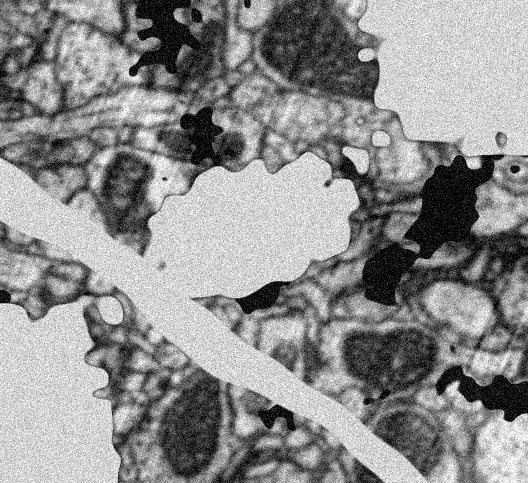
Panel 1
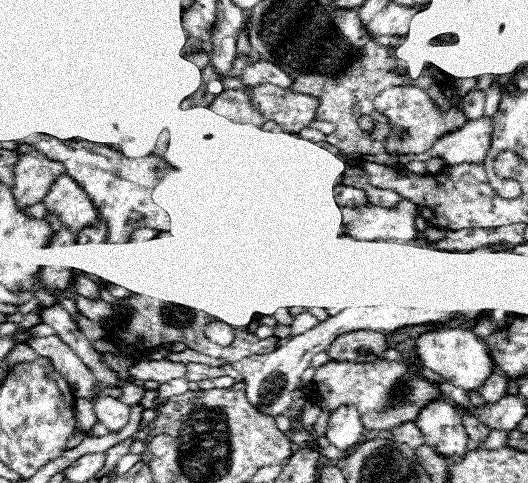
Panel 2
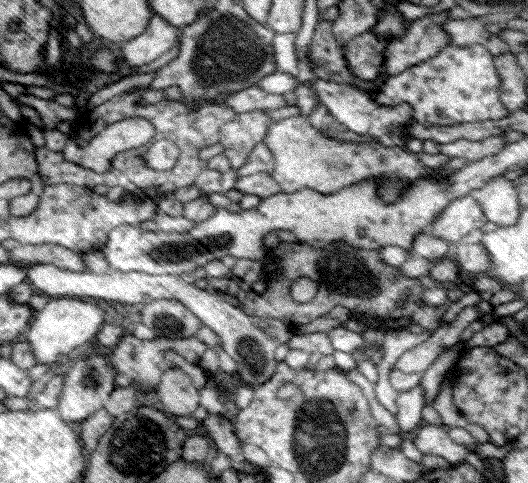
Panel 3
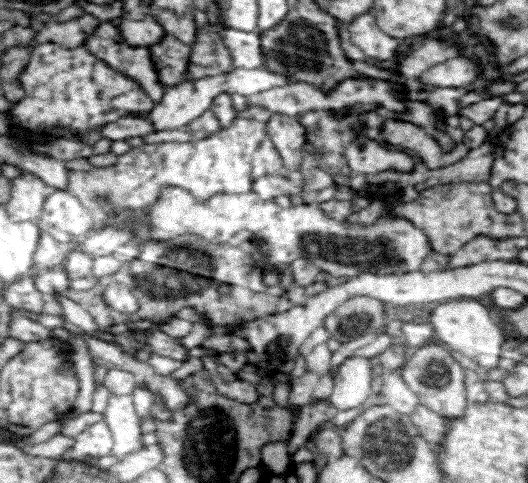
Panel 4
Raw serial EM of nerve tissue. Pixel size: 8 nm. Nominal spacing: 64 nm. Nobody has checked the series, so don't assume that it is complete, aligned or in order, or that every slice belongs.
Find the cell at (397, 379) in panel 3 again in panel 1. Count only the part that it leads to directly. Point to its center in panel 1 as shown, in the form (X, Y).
(130, 383)

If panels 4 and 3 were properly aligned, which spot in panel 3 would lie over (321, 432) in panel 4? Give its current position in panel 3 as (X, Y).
(206, 432)

